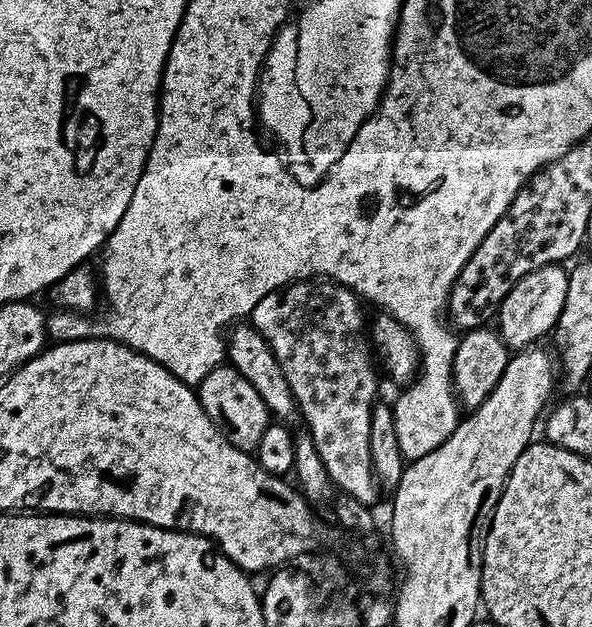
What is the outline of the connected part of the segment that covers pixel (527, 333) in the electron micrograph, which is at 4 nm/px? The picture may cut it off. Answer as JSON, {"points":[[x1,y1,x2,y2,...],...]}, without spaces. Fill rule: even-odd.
{"points":[[551,263,542,269,534,269,534,273,526,273,508,296,502,301,498,312,498,330,500,339,509,349,527,349,539,344,544,334,555,328,558,317,562,313,562,305,566,305,566,285,568,271,563,266]]}

